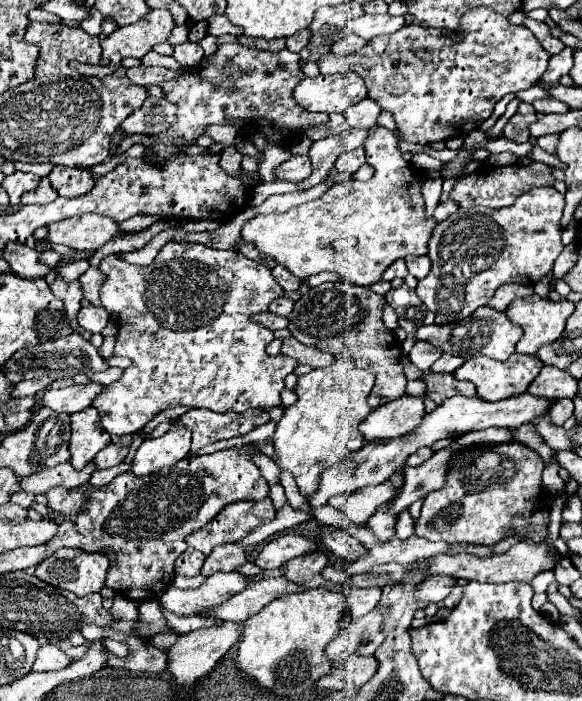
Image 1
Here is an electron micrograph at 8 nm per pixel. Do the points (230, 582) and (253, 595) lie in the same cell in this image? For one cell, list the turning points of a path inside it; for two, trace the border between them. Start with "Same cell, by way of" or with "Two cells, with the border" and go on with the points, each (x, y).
Two cells, with the border (203, 614), (207, 612), (207, 609), (215, 608), (215, 605), (220, 605), (223, 604), (223, 601), (230, 600), (232, 596), (246, 589), (251, 582)

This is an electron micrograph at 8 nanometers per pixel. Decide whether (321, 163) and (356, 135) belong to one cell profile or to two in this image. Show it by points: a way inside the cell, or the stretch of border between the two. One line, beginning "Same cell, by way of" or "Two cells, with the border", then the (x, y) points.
Same cell, by way of (334, 143)

